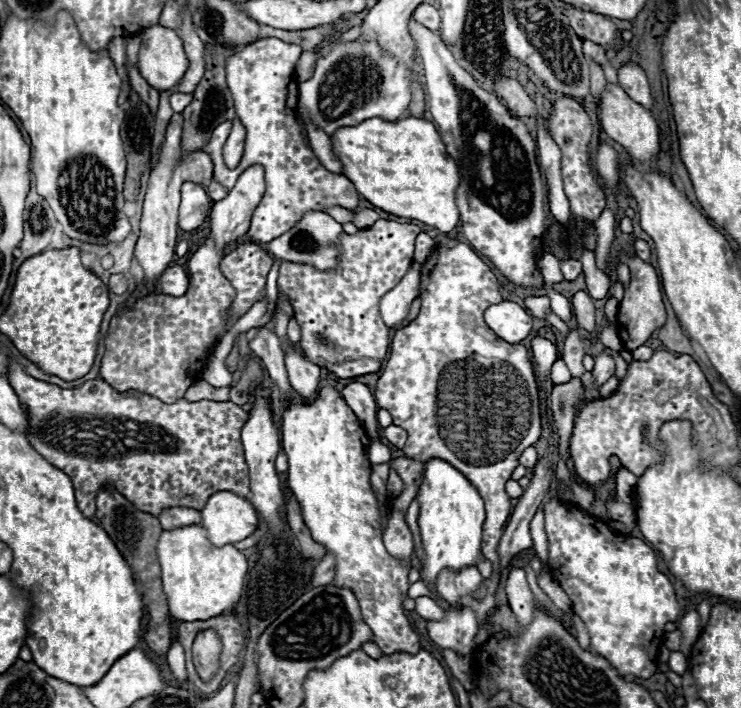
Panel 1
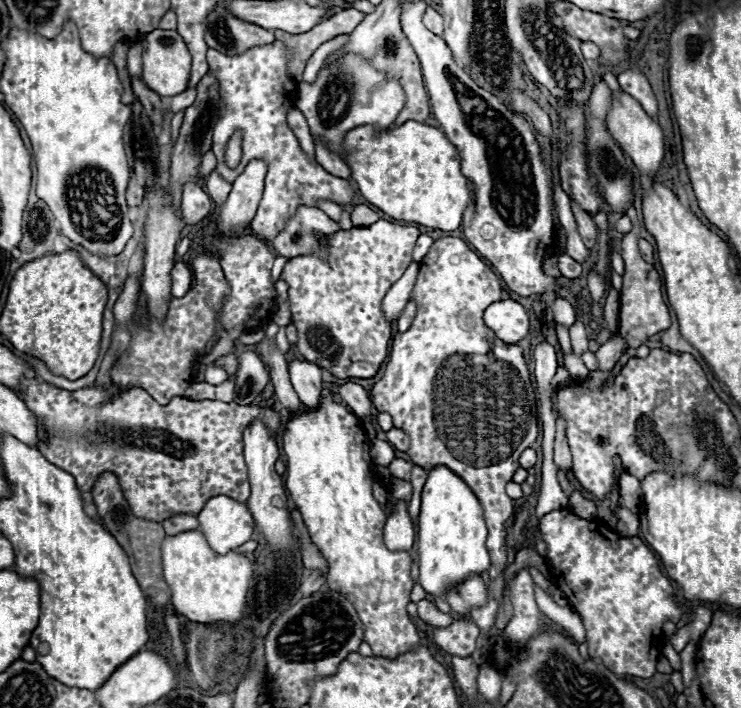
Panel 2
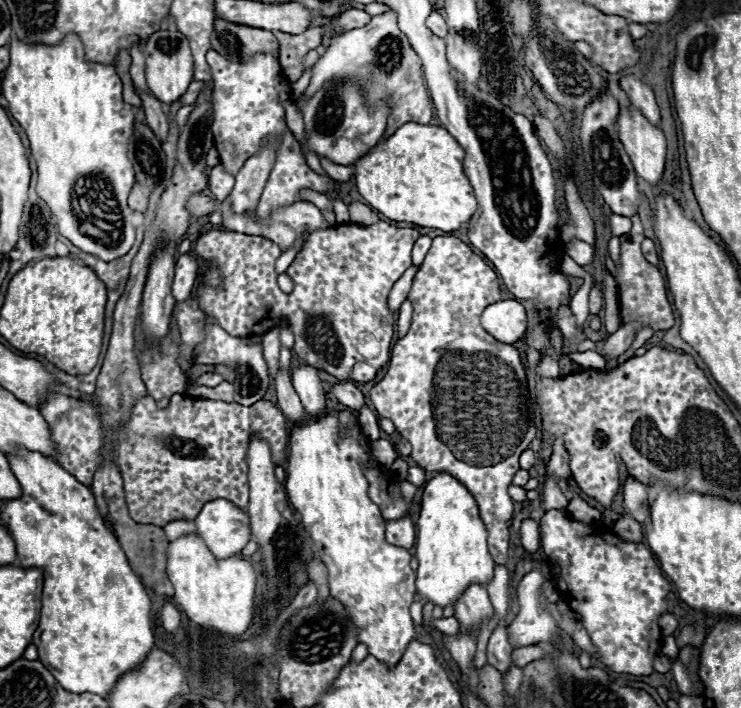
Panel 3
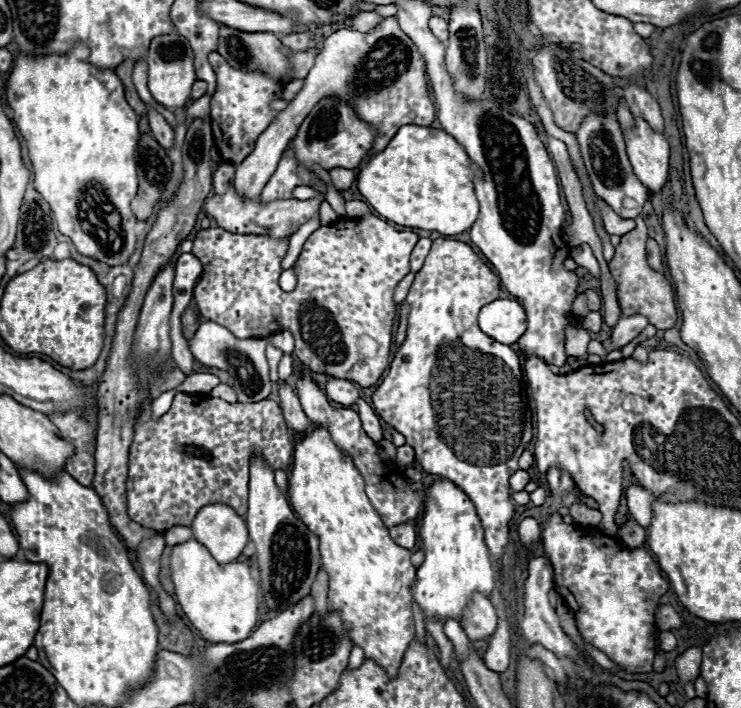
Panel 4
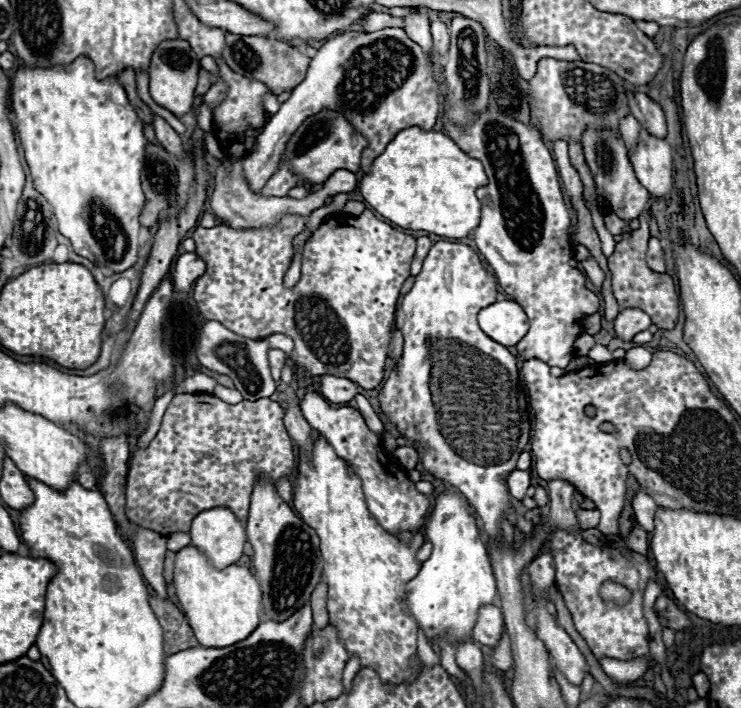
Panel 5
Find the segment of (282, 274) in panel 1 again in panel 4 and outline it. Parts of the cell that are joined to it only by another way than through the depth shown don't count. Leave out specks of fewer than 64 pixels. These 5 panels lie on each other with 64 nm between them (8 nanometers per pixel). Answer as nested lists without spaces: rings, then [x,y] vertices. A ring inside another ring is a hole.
[[[366,216],[362,220],[338,218],[336,222],[320,226],[310,234],[300,258],[294,264],[298,284],[294,292],[284,292],[278,286],[278,278],[282,272],[280,262],[288,250],[288,240],[254,234],[232,234],[222,228],[200,230],[194,238],[192,254],[204,264],[204,272],[194,288],[194,300],[206,320],[222,324],[236,338],[264,338],[274,332],[290,330],[296,338],[294,356],[312,372],[346,378],[368,388],[378,382],[388,366],[392,324],[396,314],[392,292],[396,284],[410,272],[410,252],[416,242],[418,234],[398,232],[376,216]]]

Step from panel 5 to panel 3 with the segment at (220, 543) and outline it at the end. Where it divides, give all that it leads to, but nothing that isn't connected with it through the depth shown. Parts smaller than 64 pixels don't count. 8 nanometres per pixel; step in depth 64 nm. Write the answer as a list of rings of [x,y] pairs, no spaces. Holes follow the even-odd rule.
[[[224,498],[204,504],[194,522],[196,534],[204,538],[216,558],[240,554],[250,540],[248,514]]]

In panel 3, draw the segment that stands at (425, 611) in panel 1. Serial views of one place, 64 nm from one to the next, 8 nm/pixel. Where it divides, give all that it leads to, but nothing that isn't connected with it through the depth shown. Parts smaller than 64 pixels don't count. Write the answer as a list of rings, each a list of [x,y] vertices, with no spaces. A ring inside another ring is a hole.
[[[450,616],[450,618],[432,618],[430,622],[432,622],[440,632],[444,632],[444,634],[456,634],[458,628],[460,628],[460,624],[458,624],[458,620],[456,620],[454,616]]]

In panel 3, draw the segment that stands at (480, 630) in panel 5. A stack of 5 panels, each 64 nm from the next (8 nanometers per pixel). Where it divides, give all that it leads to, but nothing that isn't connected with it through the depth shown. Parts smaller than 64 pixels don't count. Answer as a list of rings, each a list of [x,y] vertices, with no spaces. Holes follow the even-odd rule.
[[[470,584],[454,604],[454,616],[458,618],[462,628],[468,630],[480,630],[482,620],[490,614],[492,614],[492,604],[482,584]]]

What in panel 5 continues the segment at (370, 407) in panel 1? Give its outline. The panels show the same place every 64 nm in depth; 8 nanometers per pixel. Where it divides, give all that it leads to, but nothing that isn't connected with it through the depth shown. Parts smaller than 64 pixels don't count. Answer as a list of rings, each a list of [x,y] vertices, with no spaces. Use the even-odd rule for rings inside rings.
[[[322,376],[320,392],[326,400],[336,404],[346,404],[354,400],[354,396],[358,394],[354,382],[350,382],[348,378],[338,378],[338,376]]]

